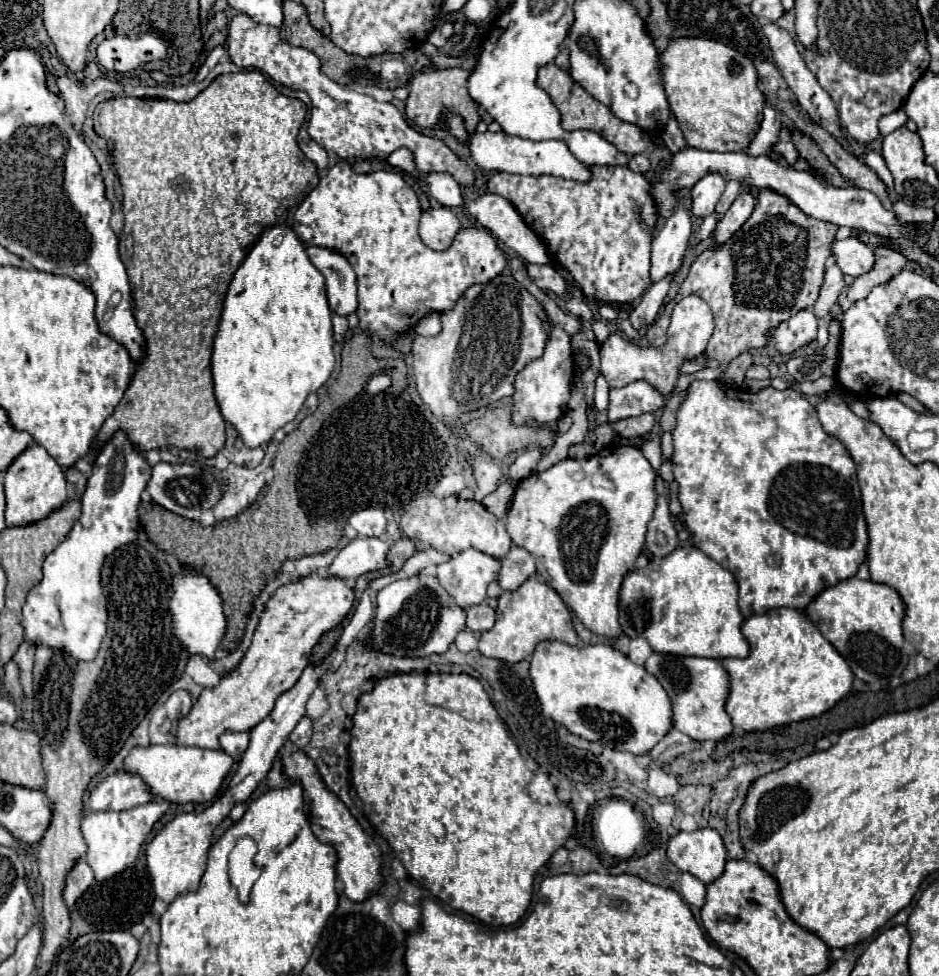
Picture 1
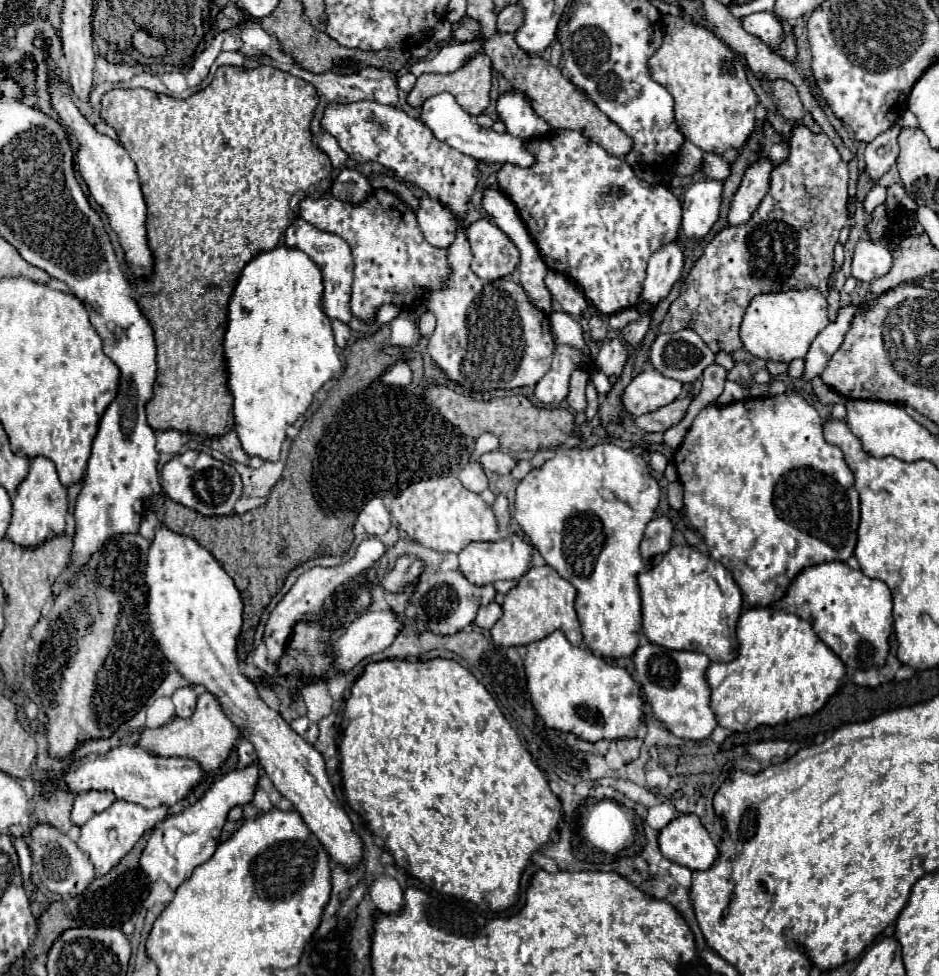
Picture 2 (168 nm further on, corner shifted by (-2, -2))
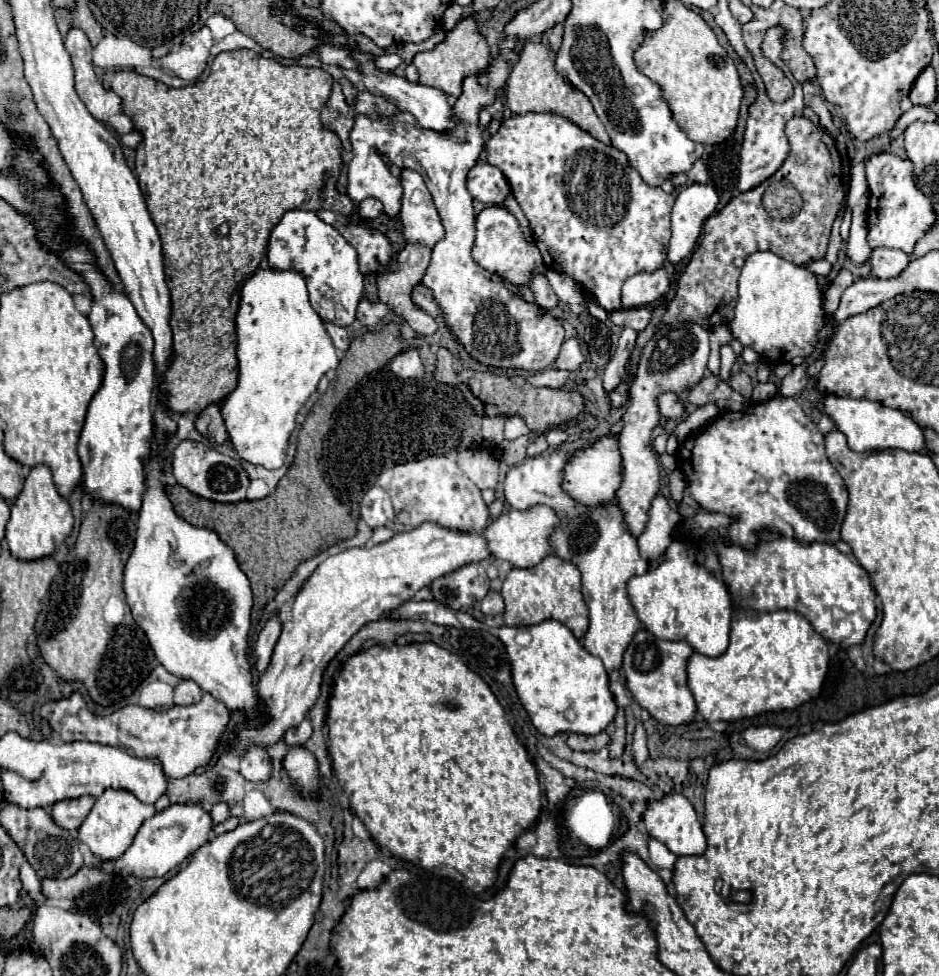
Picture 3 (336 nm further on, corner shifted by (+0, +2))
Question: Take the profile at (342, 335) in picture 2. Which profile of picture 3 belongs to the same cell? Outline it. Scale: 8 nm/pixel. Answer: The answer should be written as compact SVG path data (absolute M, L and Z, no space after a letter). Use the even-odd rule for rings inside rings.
M325 322L325 328L327 328L327 332L329 332L329 336L331 336L333 344L335 344L335 348L339 348L339 350L347 350L347 348L349 348L351 336L349 336L347 328L337 326L337 324L333 324L333 322Z

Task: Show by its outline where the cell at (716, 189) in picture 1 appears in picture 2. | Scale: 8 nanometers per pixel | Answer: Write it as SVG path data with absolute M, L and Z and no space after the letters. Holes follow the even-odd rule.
M719 180L695 182L683 196L683 234L687 238L703 238L719 216L723 184Z

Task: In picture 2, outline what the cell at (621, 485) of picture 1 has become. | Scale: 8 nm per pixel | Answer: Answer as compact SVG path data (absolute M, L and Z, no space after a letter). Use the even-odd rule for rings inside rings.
M597 442L591 448L559 448L551 460L533 468L517 486L515 520L533 548L565 580L577 588L575 610L581 620L583 638L589 650L601 658L631 656L641 642L641 598L637 574L645 570L639 544L647 522L655 516L661 498L659 484L649 474L645 460L611 442Z

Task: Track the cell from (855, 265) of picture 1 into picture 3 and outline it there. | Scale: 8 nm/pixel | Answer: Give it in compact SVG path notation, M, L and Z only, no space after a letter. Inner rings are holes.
M873 248L871 258L869 258L869 266L871 266L871 274L875 278L893 278L897 276L901 270L905 270L905 266L909 264L909 256L901 250L893 250L893 248Z

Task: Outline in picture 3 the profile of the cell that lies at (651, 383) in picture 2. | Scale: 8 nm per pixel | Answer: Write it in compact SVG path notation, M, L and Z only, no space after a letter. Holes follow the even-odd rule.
M663 392L663 396L659 396L659 410L665 418L681 418L683 408L685 408L685 404L681 402L681 398L677 394Z

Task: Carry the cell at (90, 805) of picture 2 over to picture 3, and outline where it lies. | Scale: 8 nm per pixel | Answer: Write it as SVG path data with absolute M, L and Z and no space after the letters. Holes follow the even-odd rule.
M81 796L79 800L61 800L59 804L53 806L53 820L65 828L65 830L77 830L79 824L87 818L87 812L91 812L95 804L93 796Z

